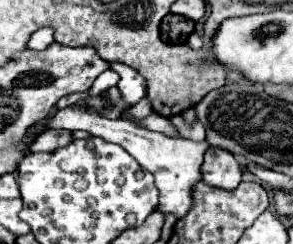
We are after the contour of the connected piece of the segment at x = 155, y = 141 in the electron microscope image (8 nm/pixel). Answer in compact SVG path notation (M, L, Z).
M75 105L75 107L65 107L61 111L57 111L53 115L53 119L49 121L49 127L53 129L85 129L91 135L97 135L109 143L117 143L121 145L127 153L131 153L139 165L147 171L151 171L155 175L155 185L159 189L159 209L163 213L173 213L175 217L183 217L187 215L187 211L191 209L191 195L193 195L193 187L195 183L201 181L201 163L203 163L203 155L207 151L207 143L195 143L183 137L167 137L163 133L155 133L143 127L133 125L131 121L125 119L107 119L101 117L95 111L89 111L85 105Z

